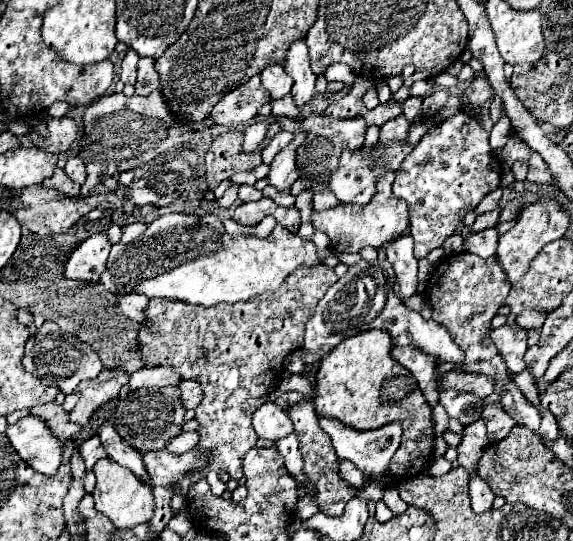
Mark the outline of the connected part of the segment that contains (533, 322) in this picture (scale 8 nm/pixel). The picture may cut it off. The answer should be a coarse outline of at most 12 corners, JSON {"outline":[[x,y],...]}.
{"outline":[[524,311],[516,323],[528,333],[528,345],[536,345],[546,313]]}

